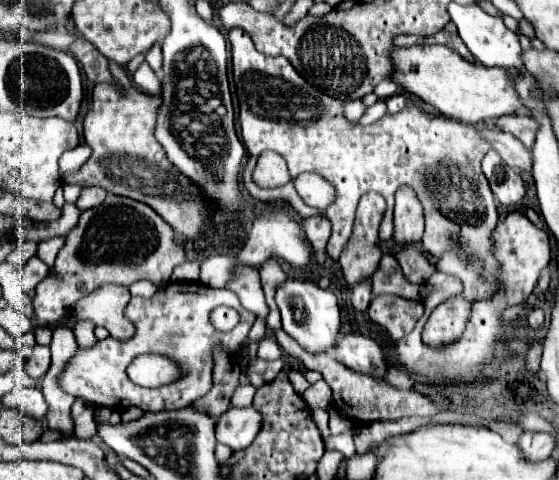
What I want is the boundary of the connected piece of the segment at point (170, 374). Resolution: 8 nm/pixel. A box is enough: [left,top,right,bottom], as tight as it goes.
[127,355,178,387]

